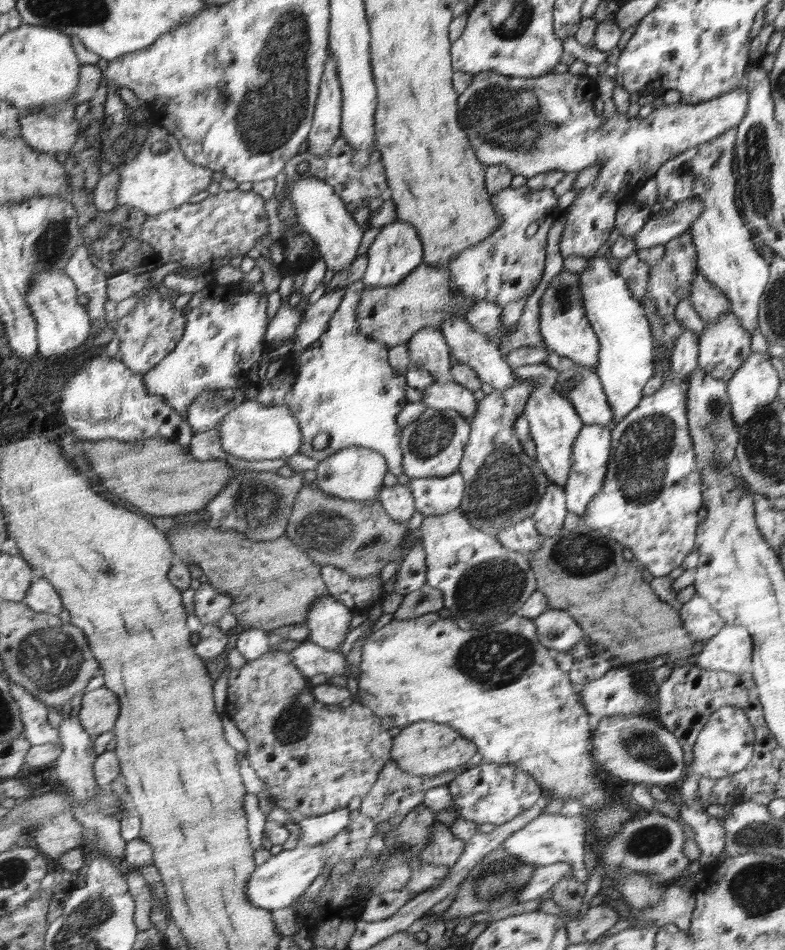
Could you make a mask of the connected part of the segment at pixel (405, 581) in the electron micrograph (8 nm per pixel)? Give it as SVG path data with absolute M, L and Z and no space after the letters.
M418 540L418 548L414 548L414 552L410 552L409 556L403 559L396 574L392 593L406 596L410 592L416 592L428 582L429 566L422 542Z

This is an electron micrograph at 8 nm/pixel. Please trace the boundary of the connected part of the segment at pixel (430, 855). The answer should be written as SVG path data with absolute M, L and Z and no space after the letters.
M436 822L430 833L429 843L419 858L422 863L449 866L451 870L460 858L465 844L466 841L456 838L444 823Z

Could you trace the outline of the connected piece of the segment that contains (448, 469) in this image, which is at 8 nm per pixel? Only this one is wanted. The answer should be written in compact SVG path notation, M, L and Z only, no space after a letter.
M427 407L420 418L402 430L400 446L404 453L402 466L410 478L448 476L459 470L471 431L469 421L466 421L461 413L437 411Z

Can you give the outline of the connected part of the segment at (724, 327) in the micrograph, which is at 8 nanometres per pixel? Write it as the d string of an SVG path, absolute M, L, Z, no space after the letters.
M731 312L721 316L714 323L704 323L698 351L698 369L712 378L728 381L750 356L750 334L742 326L736 313Z

